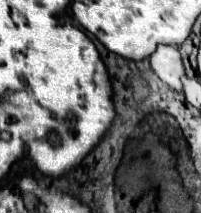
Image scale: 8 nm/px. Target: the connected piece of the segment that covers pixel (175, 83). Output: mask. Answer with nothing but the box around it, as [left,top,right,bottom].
[150,45,184,93]

